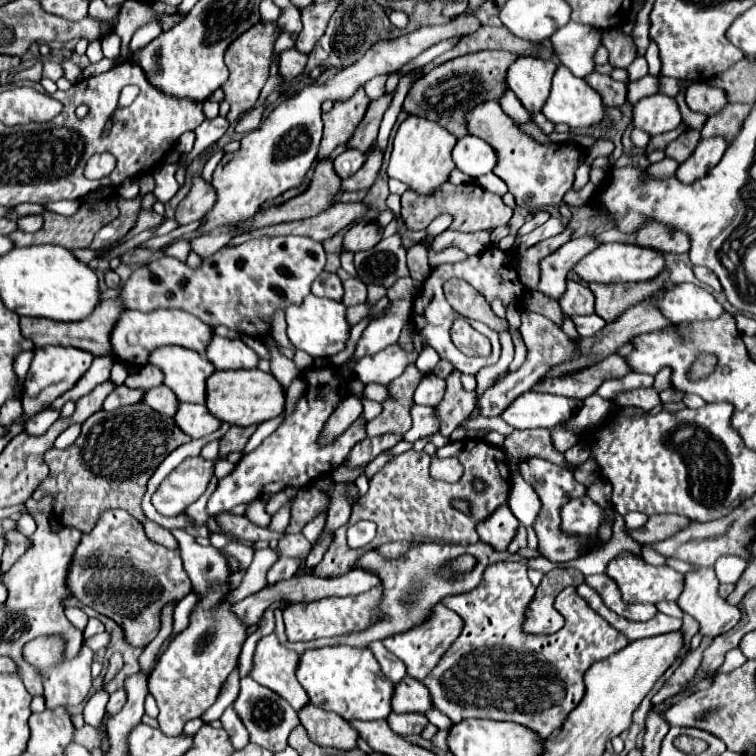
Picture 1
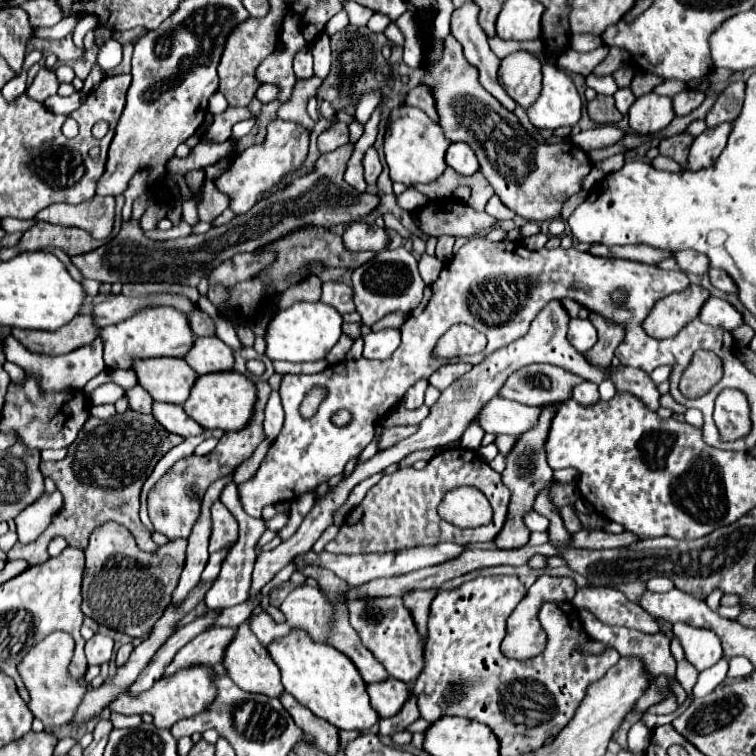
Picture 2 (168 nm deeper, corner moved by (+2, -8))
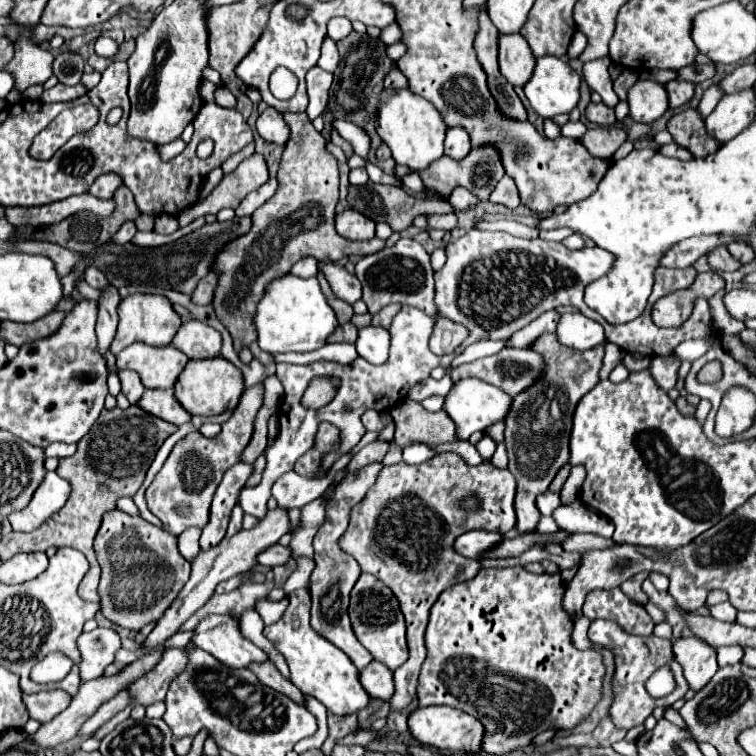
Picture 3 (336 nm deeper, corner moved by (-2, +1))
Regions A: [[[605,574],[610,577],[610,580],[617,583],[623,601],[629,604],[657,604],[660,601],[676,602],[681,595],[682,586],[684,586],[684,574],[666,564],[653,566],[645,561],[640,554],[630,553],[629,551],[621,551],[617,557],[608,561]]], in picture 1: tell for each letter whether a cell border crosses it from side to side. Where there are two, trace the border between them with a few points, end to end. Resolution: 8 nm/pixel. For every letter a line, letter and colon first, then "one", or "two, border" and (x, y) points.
A: one

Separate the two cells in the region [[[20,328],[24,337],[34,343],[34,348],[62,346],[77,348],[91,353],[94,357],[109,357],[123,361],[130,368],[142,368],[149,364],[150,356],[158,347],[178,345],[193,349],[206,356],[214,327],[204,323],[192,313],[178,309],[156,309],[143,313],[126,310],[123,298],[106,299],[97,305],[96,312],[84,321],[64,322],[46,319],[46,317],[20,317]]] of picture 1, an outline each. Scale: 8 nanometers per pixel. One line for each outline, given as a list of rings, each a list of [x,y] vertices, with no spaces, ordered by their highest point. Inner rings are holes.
[[[123,298],[106,299],[97,305],[96,312],[84,321],[64,322],[46,319],[46,317],[20,317],[20,328],[24,337],[34,343],[34,348],[42,349],[47,346],[62,346],[77,348],[91,353],[94,357],[114,358],[112,332],[117,321],[125,311]]]
[[[156,309],[153,312],[143,313],[137,310],[125,310],[117,321],[112,332],[114,359],[123,361],[130,368],[142,368],[149,364],[150,356],[158,347],[178,345],[186,349],[193,349],[200,355],[206,356],[211,340],[214,336],[214,327],[204,323],[192,313],[178,309]]]

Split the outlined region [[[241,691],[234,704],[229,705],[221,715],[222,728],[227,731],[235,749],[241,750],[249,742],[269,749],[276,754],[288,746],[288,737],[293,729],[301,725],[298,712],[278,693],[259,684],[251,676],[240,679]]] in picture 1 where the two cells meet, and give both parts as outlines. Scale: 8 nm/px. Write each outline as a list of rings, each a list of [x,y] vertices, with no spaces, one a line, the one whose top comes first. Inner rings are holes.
[[[245,676],[240,679],[241,691],[234,702],[237,713],[240,714],[241,721],[249,730],[250,742],[261,747],[269,749],[276,754],[283,751],[288,746],[288,737],[293,729],[301,725],[298,712],[283,699],[278,693],[259,684],[251,676]]]
[[[234,704],[229,705],[221,715],[222,728],[227,731],[235,749],[241,750],[250,742],[249,730],[240,719]]]

